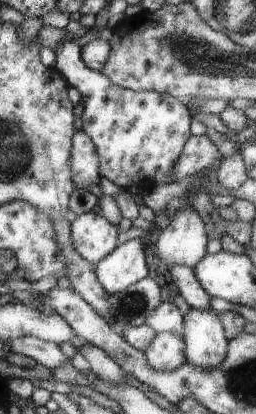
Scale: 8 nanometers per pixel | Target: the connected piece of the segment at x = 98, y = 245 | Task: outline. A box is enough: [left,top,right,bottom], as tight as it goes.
[71,211,119,264]

